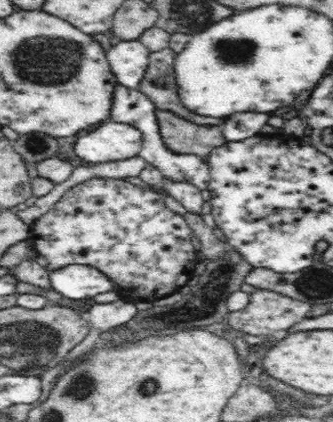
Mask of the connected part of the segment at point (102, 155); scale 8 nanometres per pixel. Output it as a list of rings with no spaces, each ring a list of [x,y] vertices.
[[[105,122],[93,132],[77,138],[75,152],[85,163],[115,162],[137,156],[141,150],[141,132],[129,124]]]

